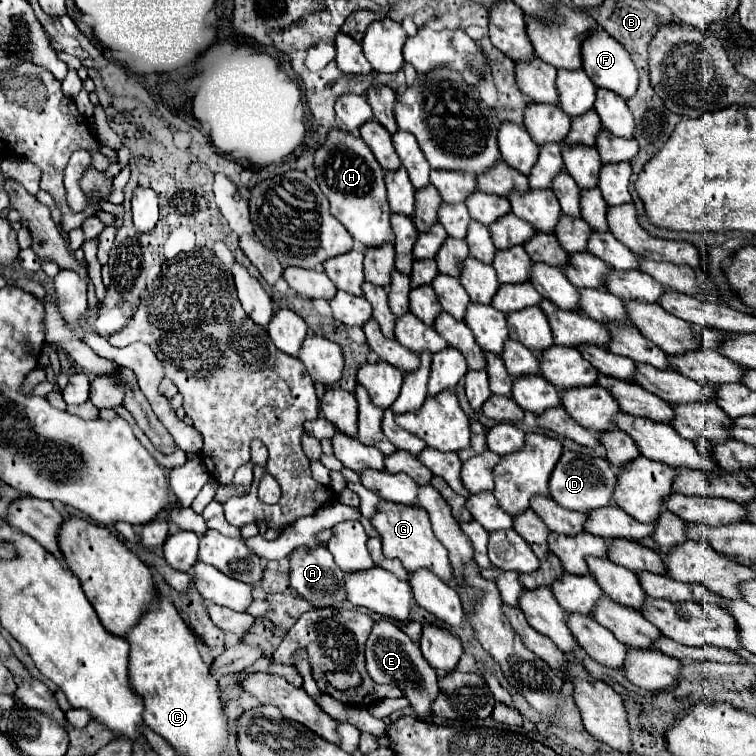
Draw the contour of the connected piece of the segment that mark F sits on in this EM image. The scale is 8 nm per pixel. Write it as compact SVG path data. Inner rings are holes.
M597 28L597 36L591 36L581 48L587 76L597 88L605 88L629 100L639 86L639 74L629 58L629 52L607 32Z

